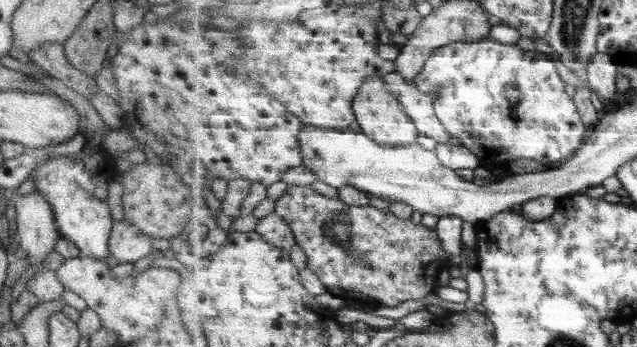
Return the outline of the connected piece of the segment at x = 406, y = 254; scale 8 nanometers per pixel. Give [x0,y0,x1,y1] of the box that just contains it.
[276,185,451,309]

